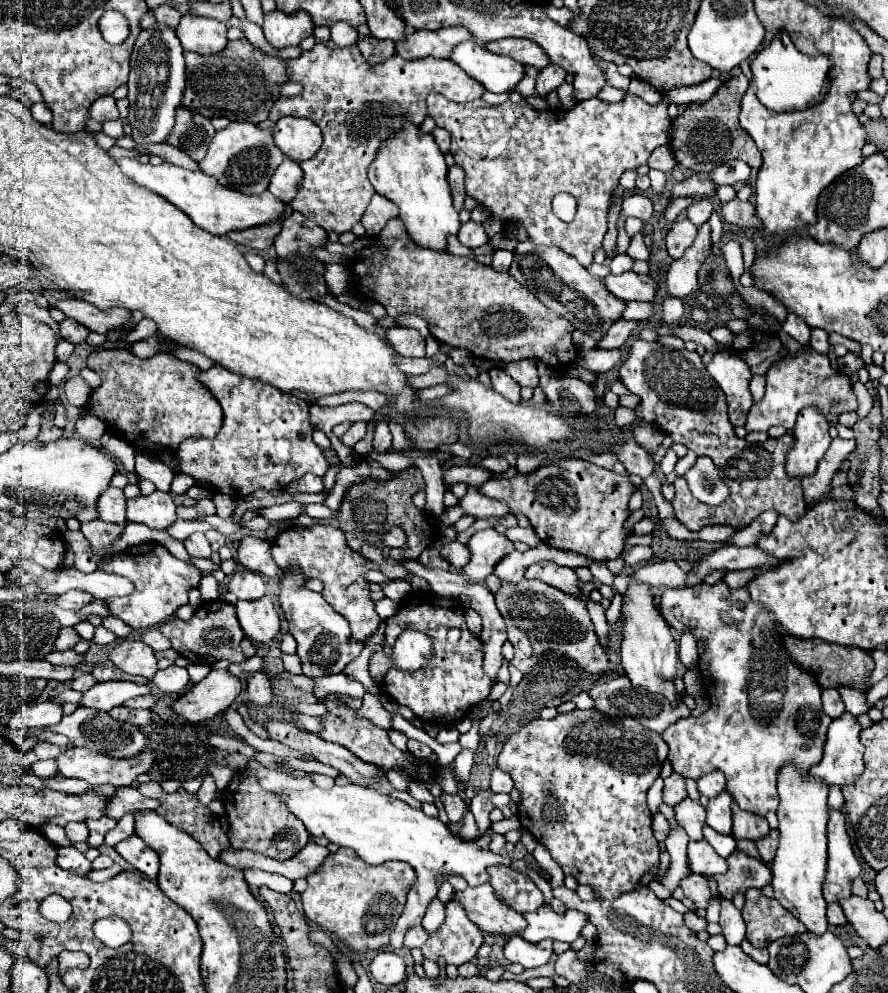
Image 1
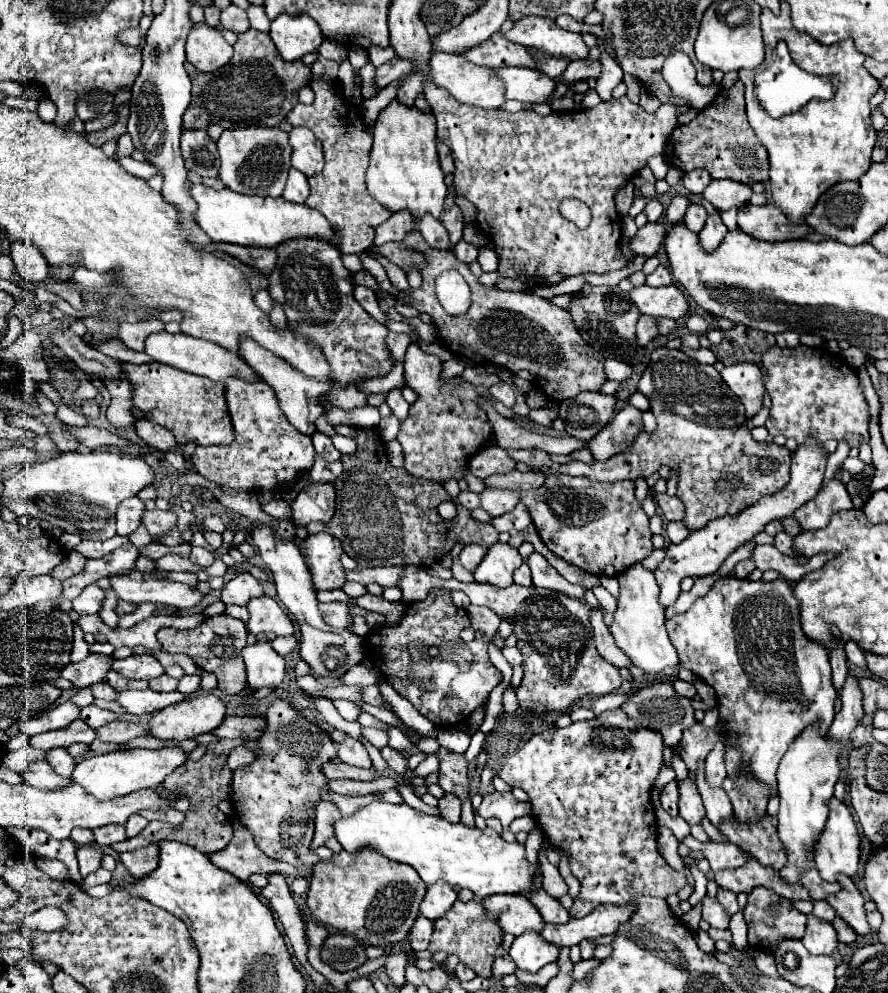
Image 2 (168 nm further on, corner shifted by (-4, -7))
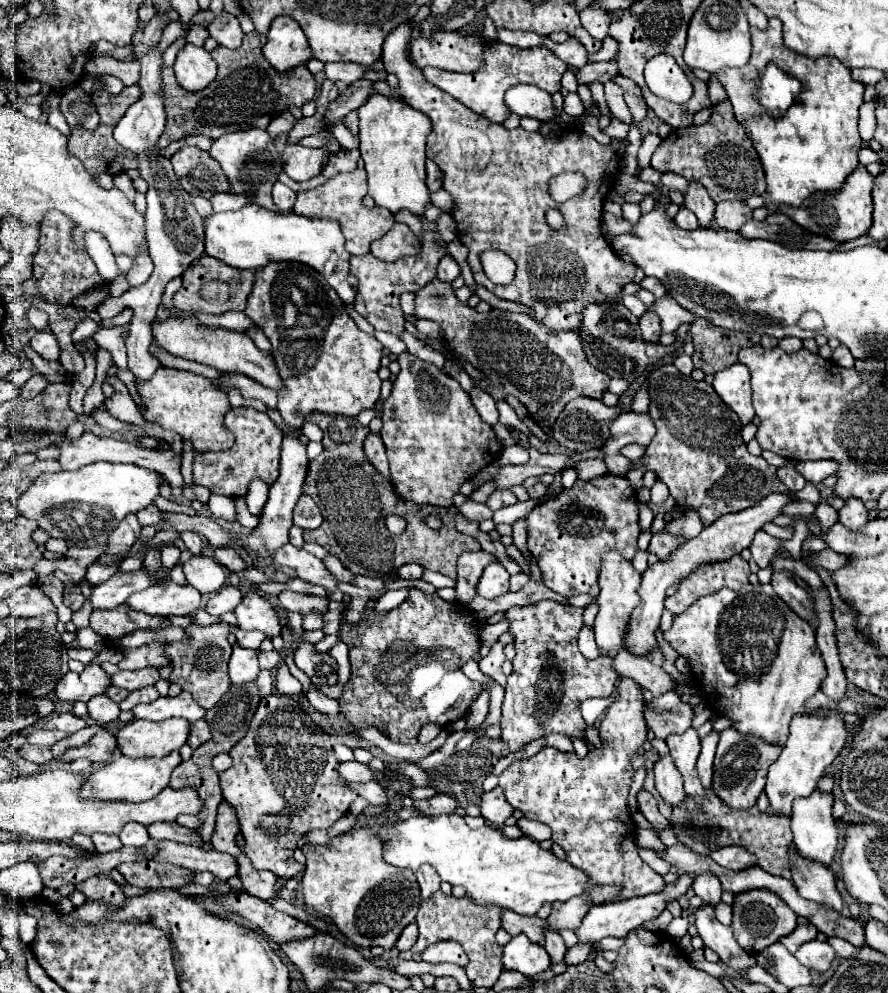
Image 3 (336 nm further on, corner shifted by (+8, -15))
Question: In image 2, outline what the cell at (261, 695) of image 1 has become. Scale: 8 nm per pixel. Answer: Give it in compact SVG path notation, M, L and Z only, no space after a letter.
M256 642L242 650L242 658L246 664L248 686L262 688L262 686L278 686L286 674L284 658L274 652L268 642Z

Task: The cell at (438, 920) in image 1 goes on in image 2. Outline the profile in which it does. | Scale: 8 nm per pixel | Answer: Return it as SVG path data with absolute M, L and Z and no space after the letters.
M438 880L436 884L428 886L428 892L420 906L420 914L430 920L436 920L454 904L456 898L458 894L454 892L454 888L446 880Z

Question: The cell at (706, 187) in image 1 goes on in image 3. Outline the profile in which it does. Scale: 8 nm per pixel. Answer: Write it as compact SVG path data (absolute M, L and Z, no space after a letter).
M726 200L726 202L716 202L716 212L714 220L718 222L720 228L726 230L738 230L744 222L752 218L752 210L738 200Z

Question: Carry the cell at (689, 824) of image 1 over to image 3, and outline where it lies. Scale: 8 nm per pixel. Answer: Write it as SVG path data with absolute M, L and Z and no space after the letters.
M662 756L654 764L654 776L656 776L656 790L662 796L662 800L670 806L680 806L686 798L686 792L682 788L682 776L672 764L670 756Z

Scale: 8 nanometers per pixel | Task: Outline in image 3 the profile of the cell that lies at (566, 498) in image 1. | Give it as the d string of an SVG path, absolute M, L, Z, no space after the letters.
M604 474L590 482L578 480L574 488L538 504L530 516L526 516L526 522L528 548L538 560L544 584L566 598L582 592L594 598L598 596L602 552L614 550L626 560L632 560L638 552L638 500L636 490L624 476Z

